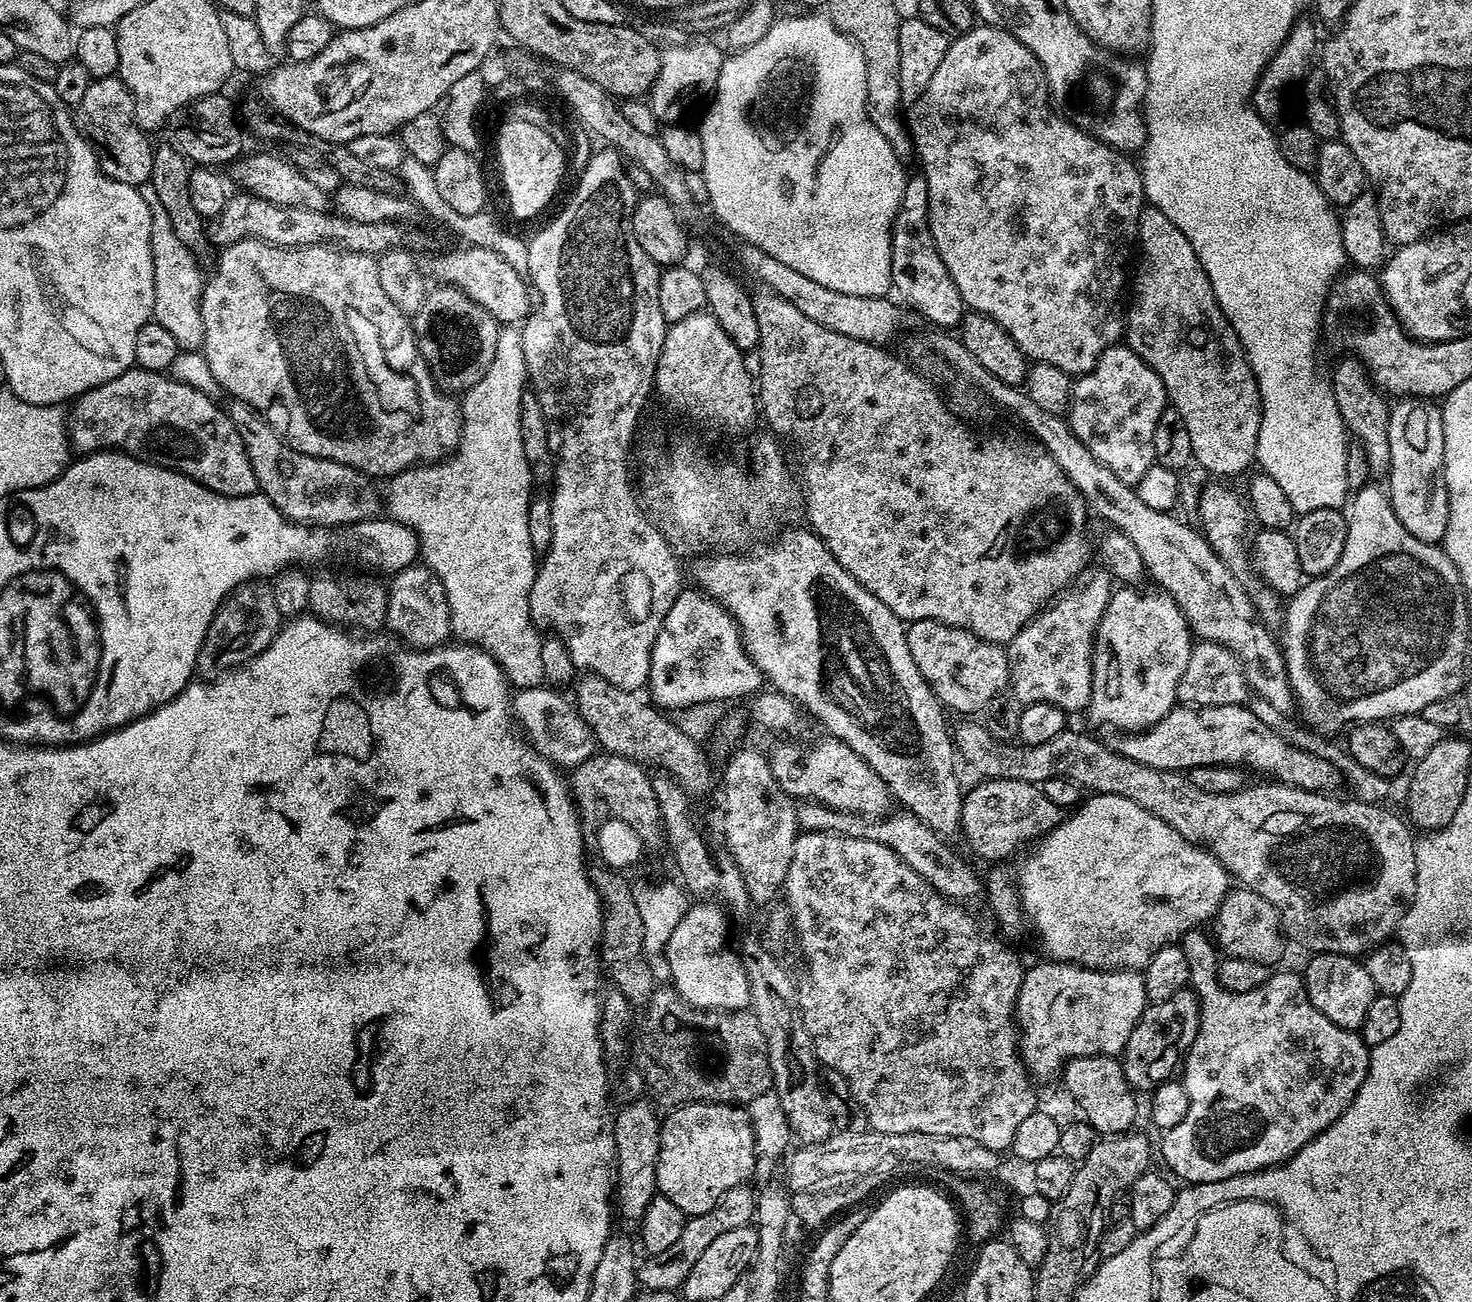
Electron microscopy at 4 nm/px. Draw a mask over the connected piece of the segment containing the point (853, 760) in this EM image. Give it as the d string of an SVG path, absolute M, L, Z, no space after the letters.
M823 738L813 748L795 748L780 744L767 757L780 790L797 801L817 800L827 808L852 812L855 816L883 818L889 815L894 797L886 782L850 746L835 738Z

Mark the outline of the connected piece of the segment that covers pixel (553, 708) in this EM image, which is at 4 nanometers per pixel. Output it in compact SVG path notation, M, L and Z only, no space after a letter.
M551 686L522 688L511 693L510 711L524 739L531 744L538 755L546 757L557 769L571 770L578 767L582 762L589 760L597 751L598 745L596 737L593 736L592 731L586 726L586 722L580 717L579 712L576 711L569 701L567 704L560 696L563 695Z

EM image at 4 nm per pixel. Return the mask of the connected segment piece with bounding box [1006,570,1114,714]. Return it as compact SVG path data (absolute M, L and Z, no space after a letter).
M1099 571L1081 588L1073 587L1057 595L1007 645L1010 692L1021 705L1053 704L1066 714L1087 709L1092 698L1092 645L1096 642L1096 627L1114 591L1109 573Z

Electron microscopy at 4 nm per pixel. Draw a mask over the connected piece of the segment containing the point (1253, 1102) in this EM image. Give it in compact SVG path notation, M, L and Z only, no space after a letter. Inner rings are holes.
M1280 972L1277 974L1269 975L1268 981L1262 986L1258 986L1254 990L1249 992L1227 992L1224 989L1219 992L1216 999L1213 1001L1205 1001L1205 1005L1200 1007L1200 1029L1197 1032L1197 1036L1194 1038L1192 1045L1187 1049L1186 1055L1182 1060L1182 1069L1184 1068L1184 1076L1182 1075L1182 1083L1186 1086L1186 1094L1190 1094L1190 1110L1186 1110L1186 1118L1182 1118L1182 1122L1178 1122L1178 1126L1167 1129L1163 1133L1164 1141L1161 1142L1160 1148L1164 1151L1164 1160L1168 1163L1167 1171L1171 1173L1177 1181L1187 1182L1189 1185L1194 1184L1209 1184L1210 1182L1218 1182L1219 1180L1225 1180L1231 1176L1247 1176L1249 1174L1255 1174L1263 1172L1265 1168L1275 1168L1283 1165L1284 1161L1289 1160L1294 1154L1298 1154L1298 1150L1302 1150L1302 1146L1306 1146L1310 1141L1318 1134L1322 1134L1331 1124L1337 1120L1341 1114L1350 1106L1350 1102L1354 1102L1354 1098L1358 1094L1358 1090L1362 1086L1362 1082L1368 1076L1368 1057L1370 1055L1370 1049L1364 1040L1360 1037L1359 1031L1349 1030L1347 1028L1339 1028L1334 1022L1330 1022L1330 1018L1326 1018L1326 1014L1322 1014L1313 1004L1310 1002L1308 992L1304 989L1303 979L1299 975L1296 976L1292 972ZM1336 1056L1340 1056L1340 1068L1336 1068L1336 1064L1332 1064L1332 1068L1328 1068L1328 1072L1308 1072L1308 1068L1312 1068L1312 1064L1316 1064L1316 1068L1320 1068L1320 1060L1336 1060ZM1240 1068L1296 1068L1296 1072L1240 1072Z

